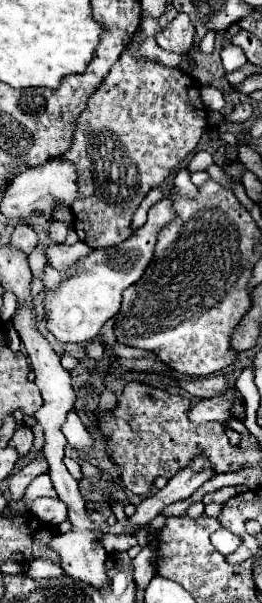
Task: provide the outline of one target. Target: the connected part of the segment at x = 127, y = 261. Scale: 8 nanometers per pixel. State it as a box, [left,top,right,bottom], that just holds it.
[45,194,177,342]

